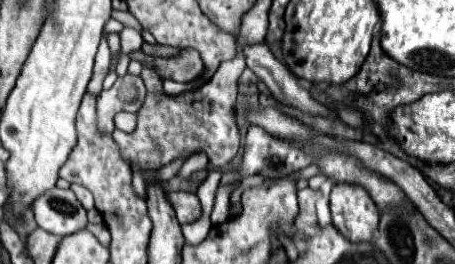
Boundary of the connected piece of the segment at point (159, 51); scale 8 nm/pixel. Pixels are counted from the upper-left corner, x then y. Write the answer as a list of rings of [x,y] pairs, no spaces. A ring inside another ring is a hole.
[[[143,43],[141,47],[147,55],[155,55],[155,57],[171,57],[171,55],[177,55],[179,49],[175,47],[163,47],[163,45],[149,45],[149,43]]]

